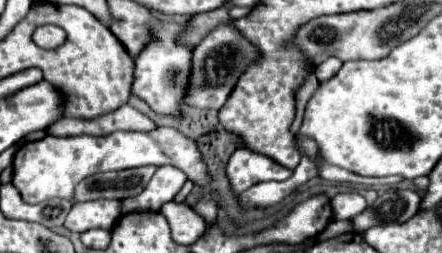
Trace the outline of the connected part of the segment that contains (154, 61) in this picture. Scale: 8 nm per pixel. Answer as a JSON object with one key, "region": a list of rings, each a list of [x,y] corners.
{"region":[[[158,16],[164,24],[156,32],[156,40],[150,42],[134,60],[136,60],[136,72],[134,72],[134,84],[132,94],[140,96],[150,104],[152,110],[158,114],[178,114],[178,104],[182,102],[188,74],[190,74],[190,50],[184,46],[178,46],[174,42],[176,34],[182,32],[182,26],[188,18],[182,16]]]}

